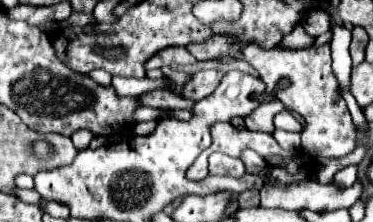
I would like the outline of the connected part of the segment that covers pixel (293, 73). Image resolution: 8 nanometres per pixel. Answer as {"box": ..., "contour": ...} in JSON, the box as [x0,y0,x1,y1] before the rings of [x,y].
{"box":[188,36,356,158],"contour":[[[214,36],[206,44],[190,44],[188,50],[200,62],[214,60],[218,56],[232,56],[250,62],[258,70],[262,82],[266,84],[266,92],[268,94],[276,92],[276,98],[288,110],[298,112],[306,120],[306,126],[302,130],[304,150],[316,152],[318,158],[330,158],[330,156],[346,156],[356,148],[354,122],[344,98],[338,92],[338,82],[332,74],[330,44],[322,44],[318,47],[312,45],[296,50],[274,46],[270,50],[264,50],[258,44],[240,44],[234,38]]]}

